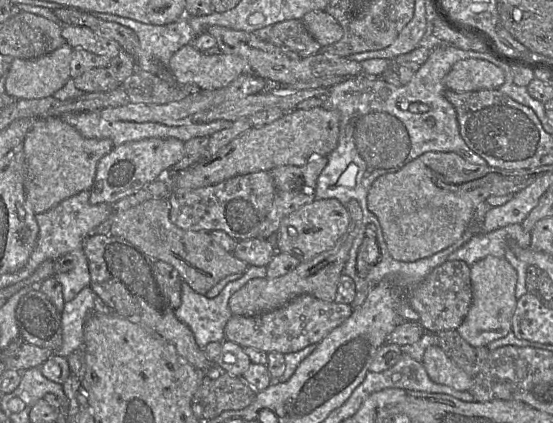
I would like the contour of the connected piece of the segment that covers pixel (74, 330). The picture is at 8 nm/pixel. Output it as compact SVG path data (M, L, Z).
M90 286L82 289L73 300L65 302L63 311L61 313L62 344L60 348L55 351L56 355L66 358L75 350L83 349L84 324L88 317L99 309L100 301Z

